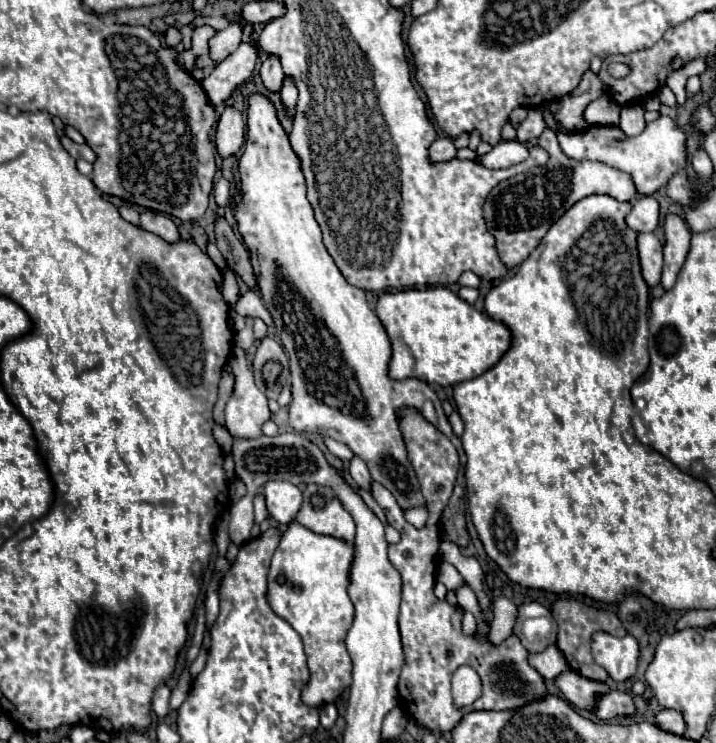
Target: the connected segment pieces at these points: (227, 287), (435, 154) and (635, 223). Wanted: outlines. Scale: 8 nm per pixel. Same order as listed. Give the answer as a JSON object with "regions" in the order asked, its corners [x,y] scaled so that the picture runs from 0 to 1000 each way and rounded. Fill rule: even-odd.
{"regions":[[[[321,361],[313,363],[313,385],[310,385],[310,396],[313,396],[313,404],[318,409],[327,409],[335,398],[335,388],[332,388],[332,380],[330,380],[330,371]]],[[[626,183],[609,186],[606,194],[601,197],[601,213],[606,218],[620,218],[620,215],[637,213],[637,197],[634,197],[631,186],[626,186]]],[[[894,264],[874,291],[874,301],[885,312],[911,312],[919,304],[919,288],[919,272],[911,264]]]]}

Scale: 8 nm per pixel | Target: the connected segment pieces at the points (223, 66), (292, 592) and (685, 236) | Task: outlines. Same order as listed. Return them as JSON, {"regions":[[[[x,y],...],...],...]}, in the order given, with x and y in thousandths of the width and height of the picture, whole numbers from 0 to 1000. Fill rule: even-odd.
{"regions":[[[[335,59],[327,73],[302,86],[296,100],[282,108],[282,118],[293,140],[299,143],[313,140],[324,129],[324,124],[352,102],[358,83],[360,83],[358,65],[352,59]]],[[[408,703],[399,711],[380,748],[374,810],[425,864],[433,918],[422,929],[422,945],[430,950],[458,948],[492,921],[492,891],[480,869],[483,851],[494,834],[494,816],[486,802],[492,756],[494,732],[466,721],[441,719],[416,703]]],[[[933,288],[927,296],[927,363],[925,363],[925,385],[936,390],[944,380],[944,369],[950,366],[958,342],[964,336],[966,312],[958,299],[947,288]]]]}

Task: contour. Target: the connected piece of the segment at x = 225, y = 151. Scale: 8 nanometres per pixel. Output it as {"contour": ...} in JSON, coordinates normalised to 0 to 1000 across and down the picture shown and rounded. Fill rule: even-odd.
{"contour":[[[318,143],[310,151],[302,172],[304,207],[310,213],[327,210],[338,199],[338,194],[341,194],[341,159],[330,145]]]}

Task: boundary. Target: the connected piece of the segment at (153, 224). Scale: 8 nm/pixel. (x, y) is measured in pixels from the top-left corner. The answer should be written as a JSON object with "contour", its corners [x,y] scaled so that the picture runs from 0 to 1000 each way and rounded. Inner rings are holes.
{"contour":[[[201,283],[196,288],[196,304],[218,318],[223,318],[226,323],[237,326],[237,328],[246,328],[254,318],[251,318],[251,310],[246,307],[246,301],[240,299],[240,293],[229,291],[229,288],[221,288],[221,285],[212,285],[212,283]]]}

